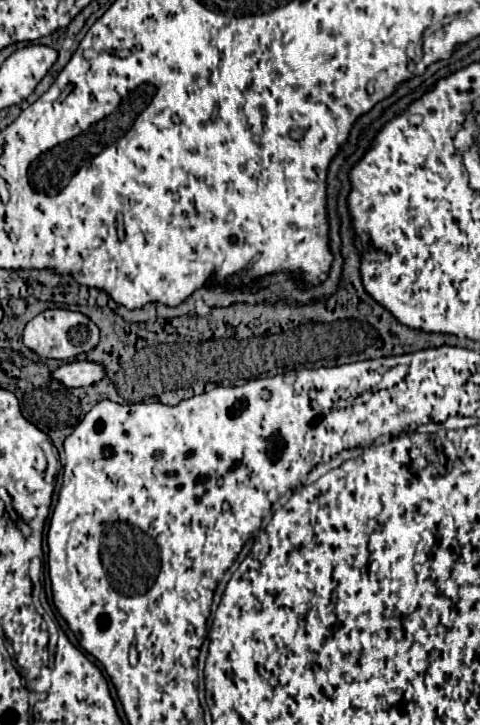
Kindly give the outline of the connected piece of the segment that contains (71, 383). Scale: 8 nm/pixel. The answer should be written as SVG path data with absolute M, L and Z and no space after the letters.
M72 361L58 367L52 375L66 387L88 387L106 377L106 367L96 361Z

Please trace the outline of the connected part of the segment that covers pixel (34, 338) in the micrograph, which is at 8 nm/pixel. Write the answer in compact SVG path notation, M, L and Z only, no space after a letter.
M46 309L38 313L28 325L24 327L24 345L38 353L40 357L52 359L74 359L80 353L90 351L98 343L98 327L80 311L68 309Z

